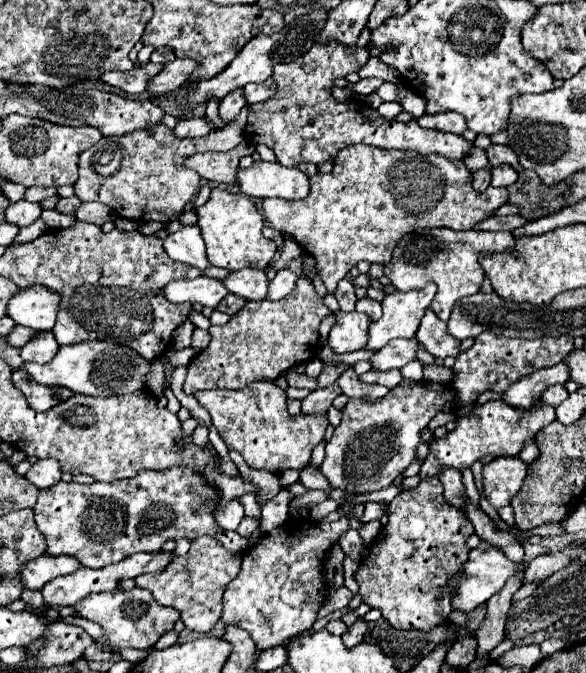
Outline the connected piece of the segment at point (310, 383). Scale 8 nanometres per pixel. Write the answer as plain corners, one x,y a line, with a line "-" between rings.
292,370
286,373
285,378
291,387
307,388
311,391
318,388
316,379
308,378
305,374
300,374

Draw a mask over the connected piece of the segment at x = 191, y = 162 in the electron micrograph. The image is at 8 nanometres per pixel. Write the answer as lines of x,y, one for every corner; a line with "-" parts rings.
246,140
238,148
228,150
228,152
194,154
186,160
186,166
196,170
206,180
220,182
220,184
234,184
240,158
252,156
254,150
256,150
256,144
250,144
250,140

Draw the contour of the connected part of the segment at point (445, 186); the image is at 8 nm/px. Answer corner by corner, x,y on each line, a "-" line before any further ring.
350,144
338,152
334,170
330,174
314,174
310,178
310,194
298,202
282,202
280,198
266,198
262,210
266,220
278,232
294,234
296,242
316,258
320,278
328,292
336,290
336,284
360,262
388,264
396,242
418,228
446,226
452,230
470,230
476,222
488,218
496,208
506,204
508,190
490,186
478,194
472,188
472,176
464,162
450,162
442,156
422,156
418,152
382,150
364,144

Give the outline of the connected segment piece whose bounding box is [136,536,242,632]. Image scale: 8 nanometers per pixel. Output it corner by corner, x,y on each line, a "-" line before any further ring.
202,536
192,542
188,554
174,558
164,570
138,576
136,586
150,590
154,600
158,600
158,604
176,608
186,628
208,632
220,620
222,594
226,586
234,580
234,576
240,572
240,564
242,554
226,550
216,538

